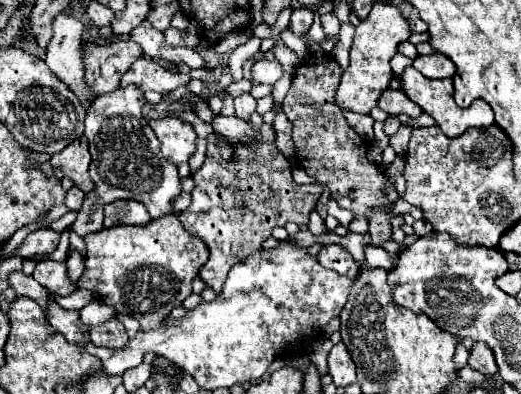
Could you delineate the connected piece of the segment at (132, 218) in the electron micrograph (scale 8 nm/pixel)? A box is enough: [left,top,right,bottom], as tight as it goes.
[104,200,152,228]

